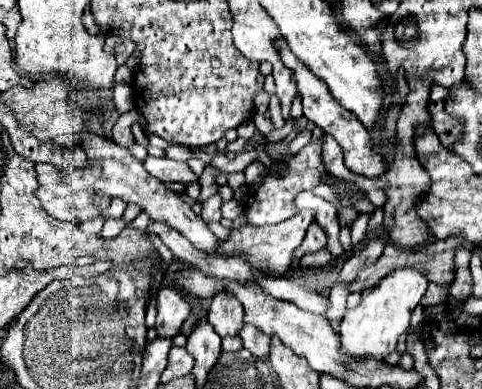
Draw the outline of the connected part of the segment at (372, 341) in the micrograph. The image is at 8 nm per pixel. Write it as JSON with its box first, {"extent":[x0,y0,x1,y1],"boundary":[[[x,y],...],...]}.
{"extent":[340,269,428,361],"boundary":[[[400,269],[384,277],[370,293],[362,293],[362,301],[358,307],[350,309],[340,327],[340,343],[342,353],[350,359],[374,357],[384,361],[392,351],[396,351],[398,337],[406,333],[410,327],[410,313],[420,303],[424,291],[428,287],[426,277],[414,269]]]}

